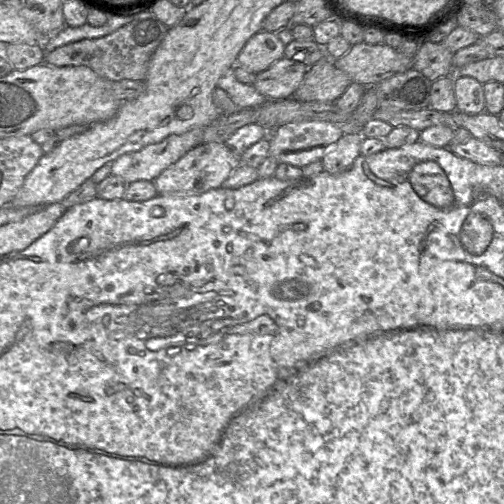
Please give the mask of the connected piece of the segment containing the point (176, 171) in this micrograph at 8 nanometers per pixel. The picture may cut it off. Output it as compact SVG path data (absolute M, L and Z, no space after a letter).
M202 143L165 169L153 182L158 194L203 194L223 187L222 184L239 165L240 157L225 143Z

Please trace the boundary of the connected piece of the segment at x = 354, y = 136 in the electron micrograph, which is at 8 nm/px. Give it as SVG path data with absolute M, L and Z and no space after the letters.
M360 133L344 134L321 159L324 170L340 173L348 169L360 156L362 138Z

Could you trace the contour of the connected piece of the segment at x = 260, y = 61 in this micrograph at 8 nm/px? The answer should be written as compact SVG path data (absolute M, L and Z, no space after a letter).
M260 30L244 45L237 57L237 65L258 74L284 57L285 45L276 32Z

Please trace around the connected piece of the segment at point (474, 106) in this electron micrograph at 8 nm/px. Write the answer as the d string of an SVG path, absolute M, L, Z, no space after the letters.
M453 71L456 111L476 115L485 111L483 84L472 77L457 76Z

